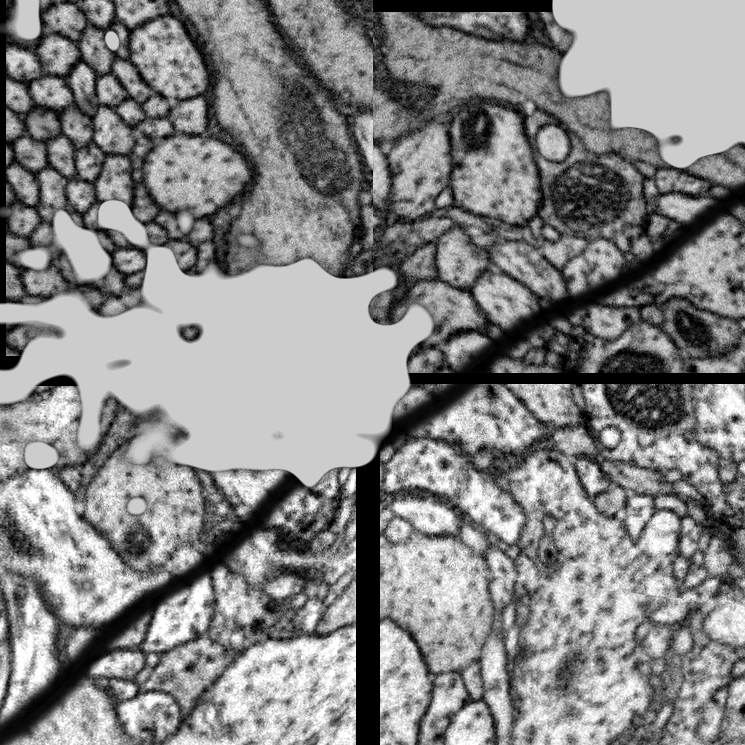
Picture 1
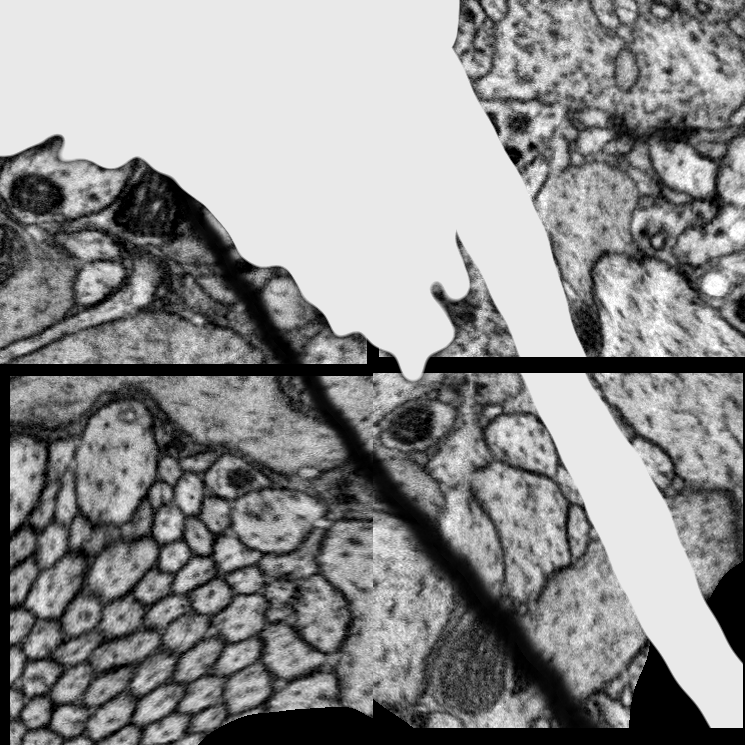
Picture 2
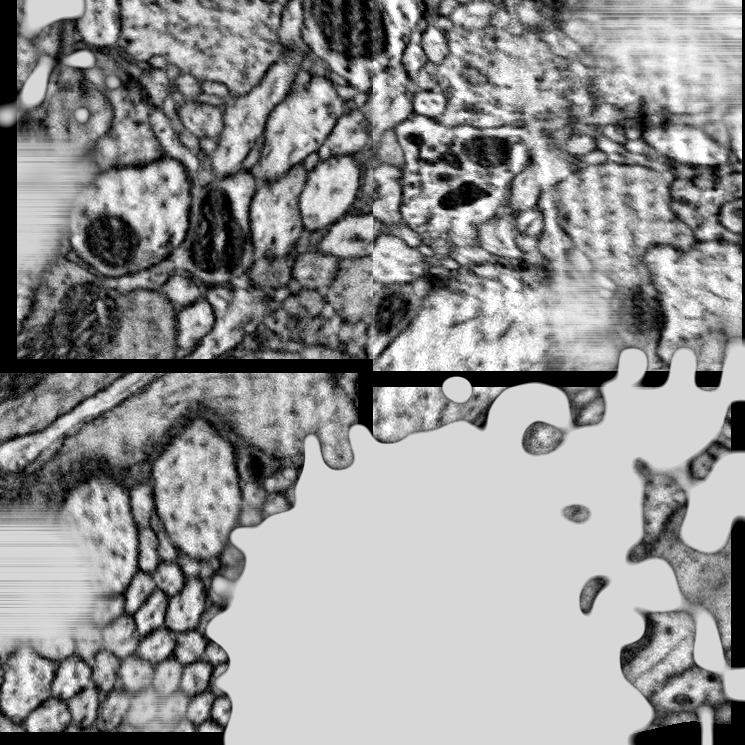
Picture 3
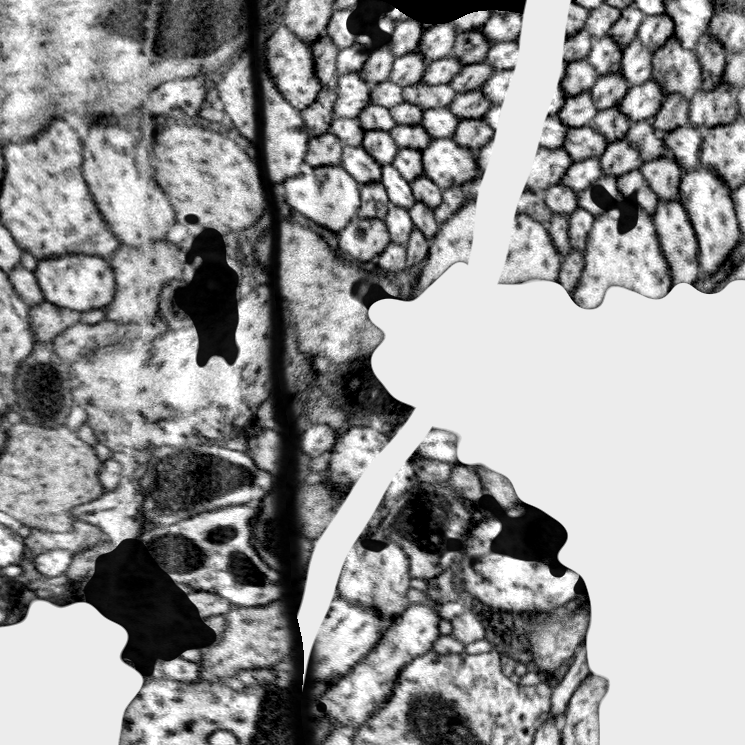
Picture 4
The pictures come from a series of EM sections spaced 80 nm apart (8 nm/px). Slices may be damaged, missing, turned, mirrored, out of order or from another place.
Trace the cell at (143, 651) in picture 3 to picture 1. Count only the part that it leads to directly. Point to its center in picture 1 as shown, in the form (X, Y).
(81, 78)

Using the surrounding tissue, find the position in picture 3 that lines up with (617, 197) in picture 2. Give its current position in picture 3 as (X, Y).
(636, 190)

